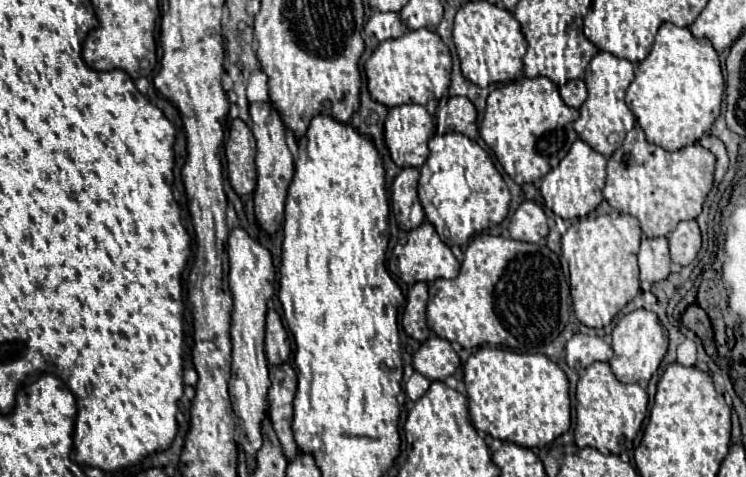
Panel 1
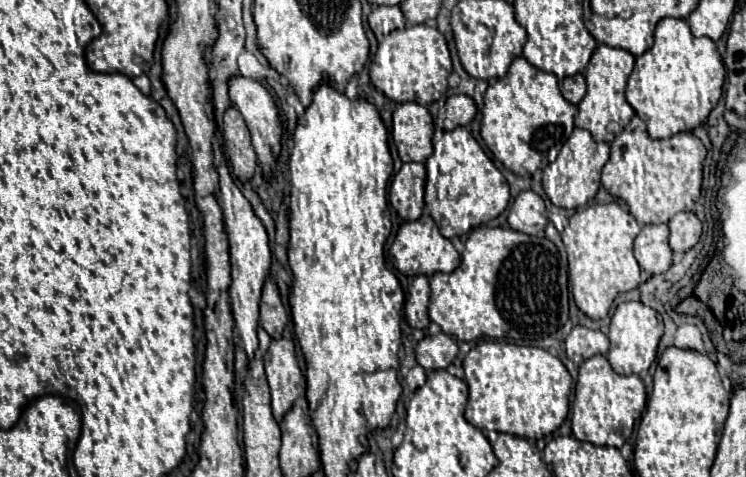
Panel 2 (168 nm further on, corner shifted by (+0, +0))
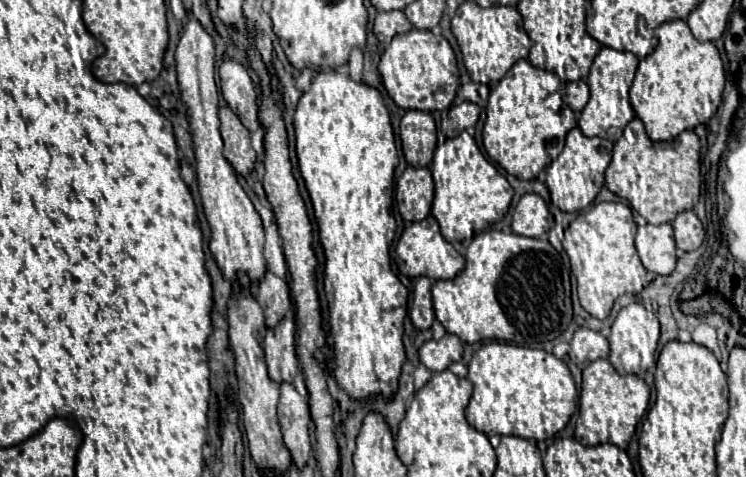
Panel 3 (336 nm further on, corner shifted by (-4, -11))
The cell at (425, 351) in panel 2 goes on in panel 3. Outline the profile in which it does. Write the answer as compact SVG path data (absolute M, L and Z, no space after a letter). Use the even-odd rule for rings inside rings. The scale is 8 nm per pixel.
M446 333L446 337L442 337L440 341L430 339L420 347L420 363L432 373L440 373L460 359L462 359L462 341L452 333Z

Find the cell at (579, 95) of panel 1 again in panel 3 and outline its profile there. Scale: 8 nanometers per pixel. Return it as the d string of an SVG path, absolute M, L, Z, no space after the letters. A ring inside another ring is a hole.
M574 81L574 83L566 83L562 89L562 99L564 103L574 109L574 111L582 111L588 103L588 85L586 81Z

